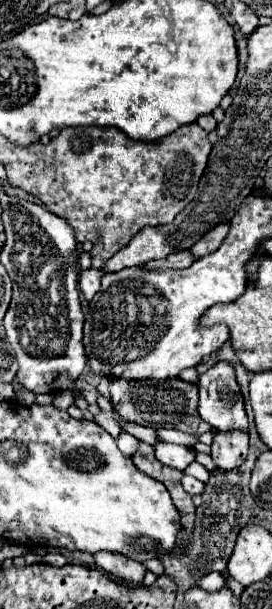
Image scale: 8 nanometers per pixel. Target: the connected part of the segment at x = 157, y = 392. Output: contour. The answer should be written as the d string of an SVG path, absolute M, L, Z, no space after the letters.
M178 377L166 381L132 381L132 379L110 379L110 401L124 421L138 423L152 429L176 429L194 435L212 431L212 425L200 419L198 407L198 385L186 383Z

